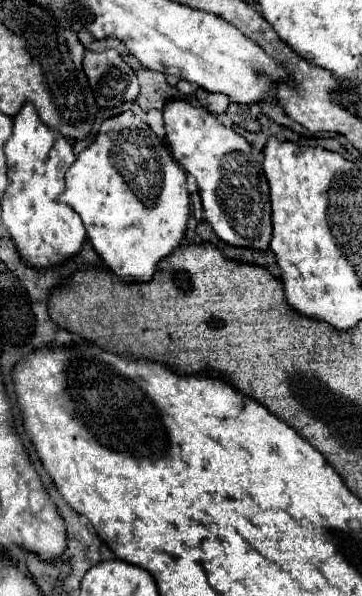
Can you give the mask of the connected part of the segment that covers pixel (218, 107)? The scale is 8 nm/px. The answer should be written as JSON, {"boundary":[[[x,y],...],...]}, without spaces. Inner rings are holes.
{"boundary":[[[198,89],[198,91],[196,91],[196,101],[198,101],[204,109],[208,109],[210,113],[214,113],[214,115],[224,113],[226,107],[228,107],[228,103],[230,103],[230,99],[228,99],[226,95],[206,93],[206,89]]]}

